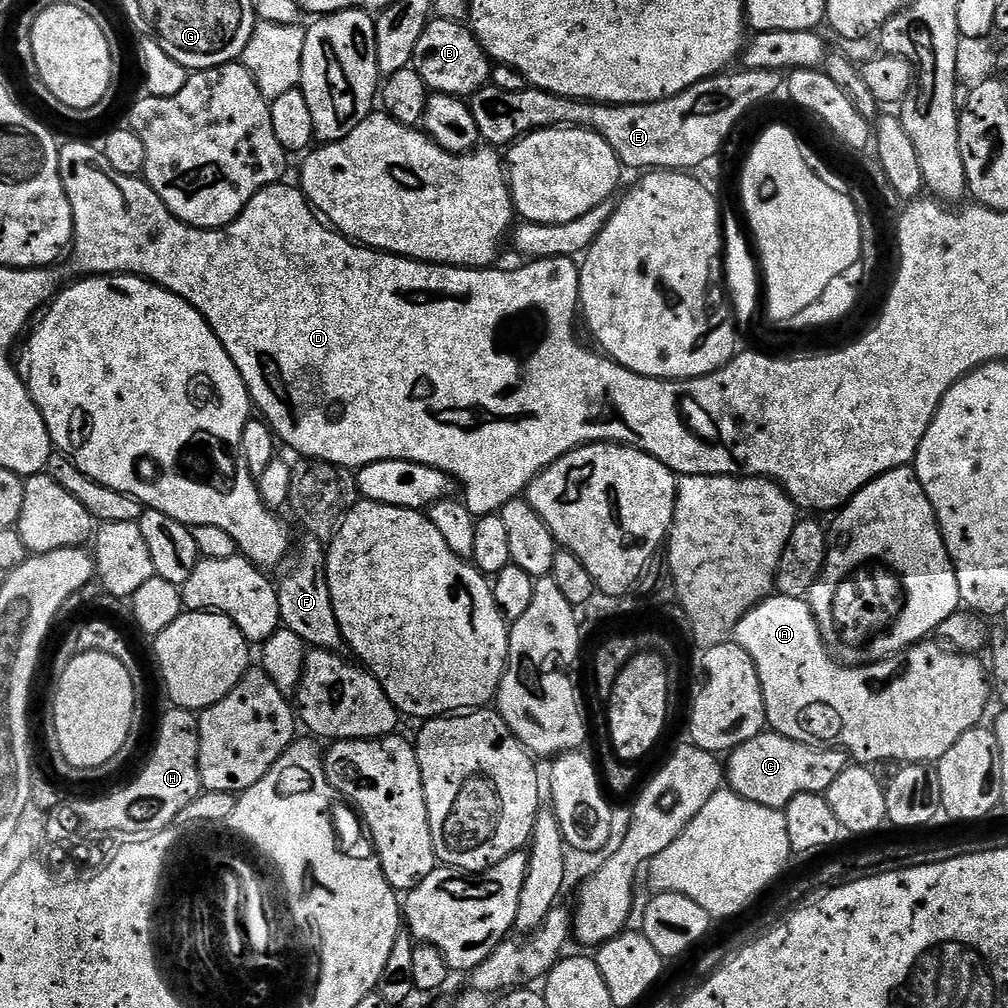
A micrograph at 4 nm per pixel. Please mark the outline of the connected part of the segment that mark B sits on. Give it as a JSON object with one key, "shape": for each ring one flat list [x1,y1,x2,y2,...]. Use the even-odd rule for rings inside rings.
{"shape":[[432,18,429,19,426,30,422,30,418,46,414,46,414,58,410,67,420,75,422,82,426,82,429,93,441,92,470,98,478,89,489,83,494,64,476,41,471,27,463,23]]}

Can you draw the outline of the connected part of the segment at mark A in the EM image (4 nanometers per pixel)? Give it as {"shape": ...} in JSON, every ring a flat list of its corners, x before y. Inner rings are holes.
{"shape":[[773,594,760,604,755,604,738,622,734,633,734,642,738,646,742,646,742,650,746,650,746,654,750,654,750,658,754,658,754,666,758,670,758,678,762,682,762,698,768,715,767,727,771,731,782,734,786,738,794,738,794,742,809,744,812,748,839,748,840,751,847,752,849,757,860,766,871,766,878,762,891,762,897,766,906,764,928,766,933,762,939,762,946,754,946,750,950,750,950,746,954,746,954,742,958,742,958,738,962,738,962,734,966,734,966,730,977,727,983,721,980,719,983,718,984,711,988,708,990,676,985,665,983,668,976,656,966,656,940,642,935,642,936,644,921,642,912,648,907,648,905,652,898,653,897,656,879,660,877,664,863,664,861,668,850,668,837,664,830,655,830,649,824,645,818,622,814,618,807,599,804,598,796,599]]}

